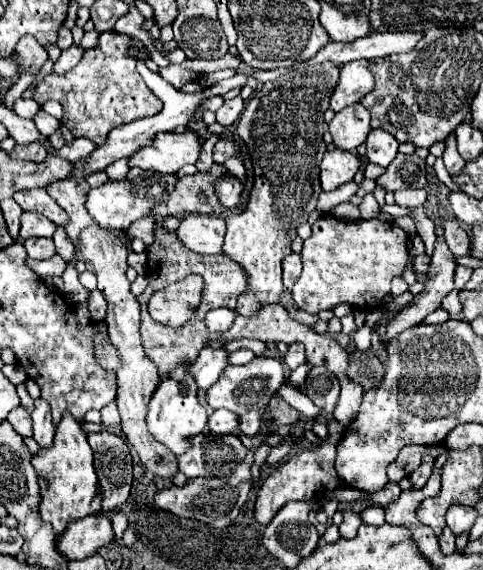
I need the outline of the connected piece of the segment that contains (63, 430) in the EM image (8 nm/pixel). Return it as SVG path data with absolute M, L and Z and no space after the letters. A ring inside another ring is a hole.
M65 413L57 425L53 447L49 451L39 451L39 455L31 459L31 465L37 471L41 487L41 517L53 525L57 535L63 535L71 521L101 513L103 497L93 467L93 453L85 431L69 413Z

